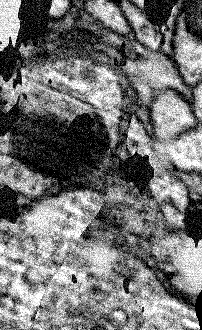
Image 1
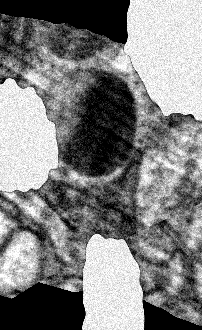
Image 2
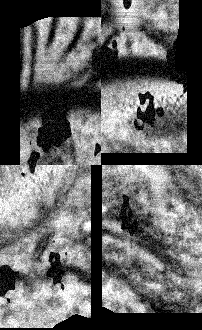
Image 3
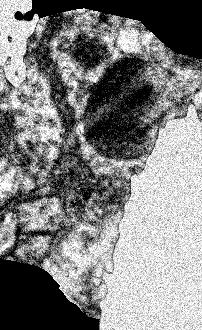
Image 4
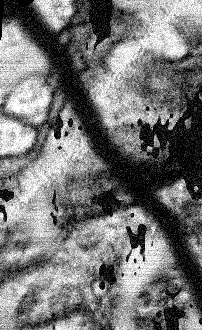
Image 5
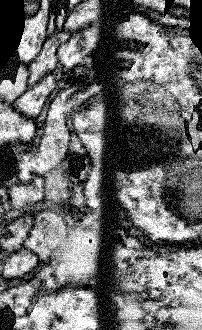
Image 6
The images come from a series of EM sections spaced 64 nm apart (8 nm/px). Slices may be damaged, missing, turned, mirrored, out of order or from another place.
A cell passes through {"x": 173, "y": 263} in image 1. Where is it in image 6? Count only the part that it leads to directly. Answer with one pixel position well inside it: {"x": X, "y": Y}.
{"x": 48, "y": 233}

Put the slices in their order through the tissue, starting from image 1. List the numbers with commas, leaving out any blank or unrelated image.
1, 5, 2, 4, 3, 6

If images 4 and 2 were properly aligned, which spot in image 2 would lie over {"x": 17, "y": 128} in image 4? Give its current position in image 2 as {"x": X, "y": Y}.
{"x": 182, "y": 192}

